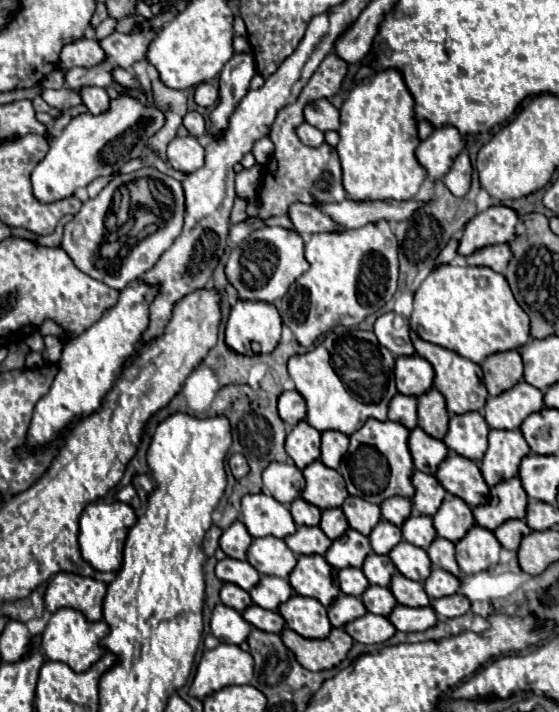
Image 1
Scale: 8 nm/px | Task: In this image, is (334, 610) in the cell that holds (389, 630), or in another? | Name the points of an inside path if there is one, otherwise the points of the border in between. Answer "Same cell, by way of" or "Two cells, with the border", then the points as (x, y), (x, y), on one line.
Two cells, with the border (343, 628), (346, 624), (362, 618), (367, 612)

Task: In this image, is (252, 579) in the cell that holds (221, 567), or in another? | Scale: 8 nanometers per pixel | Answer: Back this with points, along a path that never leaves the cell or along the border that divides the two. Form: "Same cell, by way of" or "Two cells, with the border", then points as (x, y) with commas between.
Same cell, by way of (226, 562), (252, 575)

